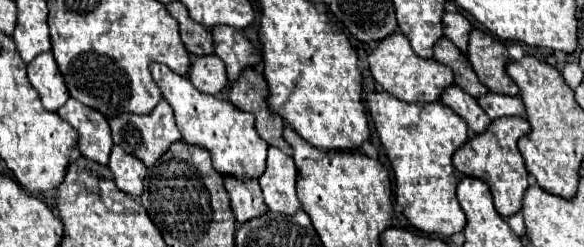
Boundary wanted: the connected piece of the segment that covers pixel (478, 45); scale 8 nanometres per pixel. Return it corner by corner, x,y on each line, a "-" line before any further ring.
472,30
468,44
468,60
478,74
480,82
490,90
506,96
518,96
520,88
506,74
508,50
506,44
498,38
492,38
486,32

